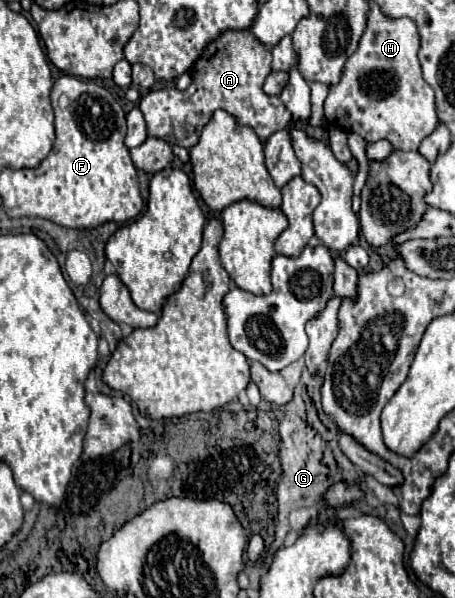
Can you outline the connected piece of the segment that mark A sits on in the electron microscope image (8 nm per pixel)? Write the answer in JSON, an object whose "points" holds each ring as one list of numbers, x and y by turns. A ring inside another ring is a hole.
{"points":[[231,30,215,38,195,64,191,86,181,92,177,88,153,90,141,98,141,112,147,122,147,136,161,138,169,144,191,148,199,142,203,126,215,110,225,110,235,116,239,126,251,126,261,142,273,132,283,130,293,120,279,96,267,96,263,82,271,72,271,52,249,30]]}

